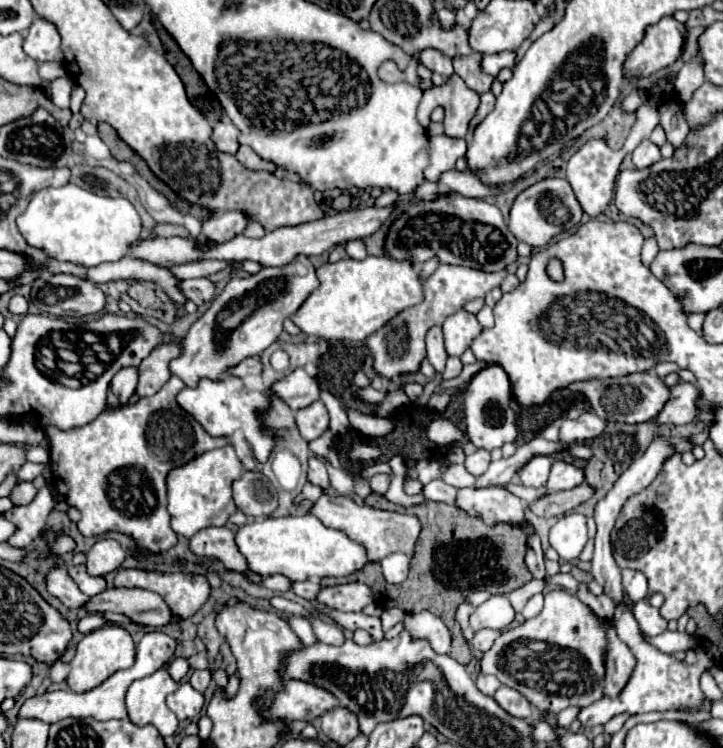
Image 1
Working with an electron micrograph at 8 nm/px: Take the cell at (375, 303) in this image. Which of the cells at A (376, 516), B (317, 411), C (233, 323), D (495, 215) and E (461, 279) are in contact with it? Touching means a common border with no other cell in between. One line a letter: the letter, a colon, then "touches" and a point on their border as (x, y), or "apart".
A: apart
B: apart
C: touches (310, 293)
D: touches (401, 259)
E: touches (400, 311)

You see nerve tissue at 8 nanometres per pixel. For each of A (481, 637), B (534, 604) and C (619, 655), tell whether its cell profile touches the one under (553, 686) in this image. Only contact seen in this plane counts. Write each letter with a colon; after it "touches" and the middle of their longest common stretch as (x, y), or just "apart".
A: touches (493, 644)
B: touches (539, 612)
C: touches (604, 656)

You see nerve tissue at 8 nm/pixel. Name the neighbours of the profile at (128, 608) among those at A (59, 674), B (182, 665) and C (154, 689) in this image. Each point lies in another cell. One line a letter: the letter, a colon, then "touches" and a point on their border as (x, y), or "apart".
A: apart
B: apart
C: apart

